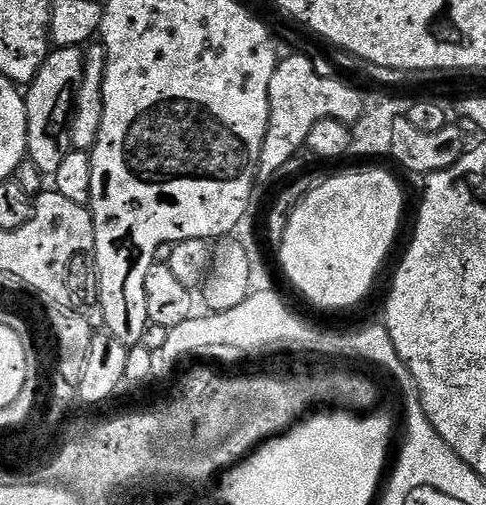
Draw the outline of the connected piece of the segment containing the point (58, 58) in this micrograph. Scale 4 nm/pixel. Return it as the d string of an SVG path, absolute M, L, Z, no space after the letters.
M53 48L43 62L39 74L35 74L24 93L29 143L27 156L43 174L57 172L63 158L67 158L71 150L69 126L73 118L77 87L83 82L84 69L85 53L81 48Z

